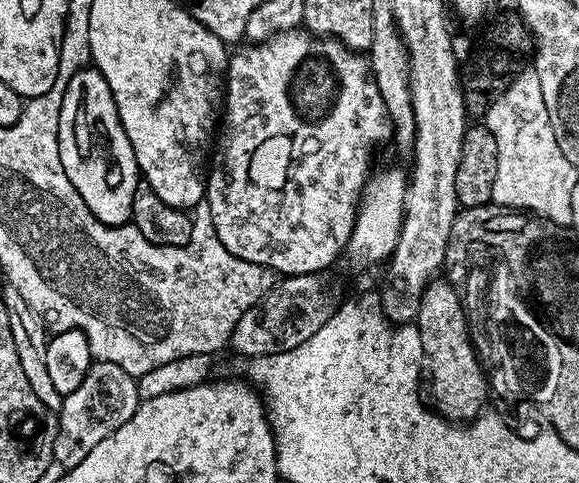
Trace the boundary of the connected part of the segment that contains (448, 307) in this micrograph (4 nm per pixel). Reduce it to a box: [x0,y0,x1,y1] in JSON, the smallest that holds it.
[414,278,490,422]

